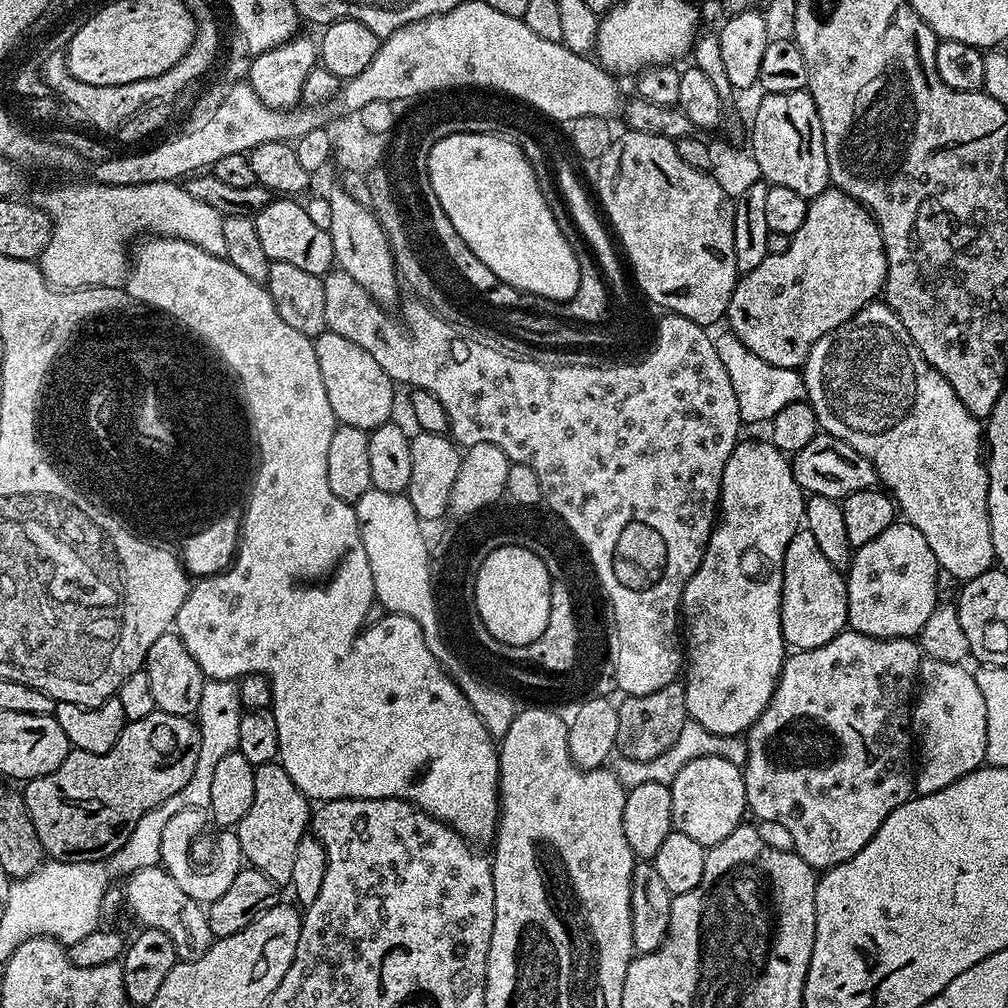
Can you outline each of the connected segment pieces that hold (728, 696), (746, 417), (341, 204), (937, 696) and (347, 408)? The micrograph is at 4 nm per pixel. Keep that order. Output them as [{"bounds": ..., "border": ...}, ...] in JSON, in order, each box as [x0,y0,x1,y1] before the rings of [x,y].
[{"bounds":[680,439,806,736],"border":[[[741,439],[737,443],[736,449],[730,454],[726,462],[726,470],[722,470],[722,486],[720,487],[720,502],[718,505],[718,519],[712,529],[708,545],[704,551],[702,562],[698,570],[686,582],[684,593],[680,599],[680,607],[686,617],[686,644],[692,649],[686,652],[686,676],[688,680],[683,681],[684,693],[686,694],[686,710],[689,717],[697,720],[706,730],[710,730],[719,736],[740,736],[747,733],[754,721],[766,710],[770,698],[776,689],[776,683],[780,677],[780,671],[786,659],[786,645],[782,634],[782,578],[784,577],[784,555],[786,546],[790,546],[790,538],[801,531],[804,523],[804,501],[806,493],[803,488],[798,486],[798,482],[792,473],[792,465],[789,457],[785,453],[779,452],[771,442],[764,440]]]},{"bounds":[715,330,805,425],"border":[[[724,330],[721,336],[715,337],[718,358],[722,358],[722,366],[726,366],[726,374],[730,378],[730,386],[734,386],[734,398],[738,398],[738,414],[745,425],[770,422],[778,410],[790,406],[790,402],[805,399],[804,377],[797,369],[770,366],[770,362],[762,362],[758,354],[754,354],[743,342],[731,332]]]},{"bounds":[326,186,402,306],"border":[[[341,186],[327,189],[326,195],[330,202],[330,226],[327,230],[332,239],[339,271],[350,274],[350,278],[354,278],[354,282],[358,282],[358,286],[362,286],[366,294],[370,294],[370,298],[379,304],[392,306],[400,296],[402,281],[396,270],[396,259],[392,257],[388,236],[378,218],[368,206],[356,202]]]},{"bounds":[912,658,985,795],"border":[[[926,658],[921,661],[918,677],[920,687],[912,714],[912,729],[918,739],[918,769],[914,776],[914,788],[919,795],[937,793],[985,763],[985,699],[978,688],[975,675],[966,669],[961,664],[938,662],[937,659]]]},{"bounds":[314,330,397,433],"border":[[[325,330],[315,337],[314,343],[318,366],[322,370],[322,386],[326,386],[326,398],[330,398],[330,410],[334,410],[337,421],[358,426],[366,433],[389,423],[393,419],[392,403],[396,400],[397,389],[386,370],[382,370],[362,346],[350,342],[350,338]]]}]

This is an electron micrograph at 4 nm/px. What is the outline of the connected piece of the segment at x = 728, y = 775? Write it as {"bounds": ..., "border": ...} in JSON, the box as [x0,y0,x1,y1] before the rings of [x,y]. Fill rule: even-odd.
{"bounds":[671,756,748,849],"border":[[[703,756],[694,758],[678,770],[678,774],[671,782],[672,790],[672,827],[675,831],[694,838],[704,849],[713,848],[722,838],[734,834],[734,830],[745,819],[748,799],[744,785],[744,773],[741,765],[730,762],[721,756]]]}

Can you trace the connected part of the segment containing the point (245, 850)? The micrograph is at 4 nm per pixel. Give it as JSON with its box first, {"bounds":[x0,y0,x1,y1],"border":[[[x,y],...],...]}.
{"bounds":[234,762,310,886],"border":[[[278,762],[255,765],[254,802],[234,828],[240,843],[241,857],[251,867],[266,874],[270,882],[278,886],[291,885],[294,853],[298,851],[298,842],[309,828],[310,801],[300,793],[298,786],[294,786],[290,774],[286,774],[286,770]]]}

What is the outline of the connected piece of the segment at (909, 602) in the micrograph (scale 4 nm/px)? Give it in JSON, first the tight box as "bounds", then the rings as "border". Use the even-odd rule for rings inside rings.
{"bounds":[846,522,940,640],"border":[[[893,522],[886,526],[878,538],[870,538],[870,542],[853,551],[852,562],[846,569],[848,628],[883,640],[919,637],[922,626],[926,626],[926,618],[930,618],[937,606],[935,578],[940,568],[940,563],[934,558],[934,550],[930,550],[926,538],[922,538],[922,533],[913,524]]]}

